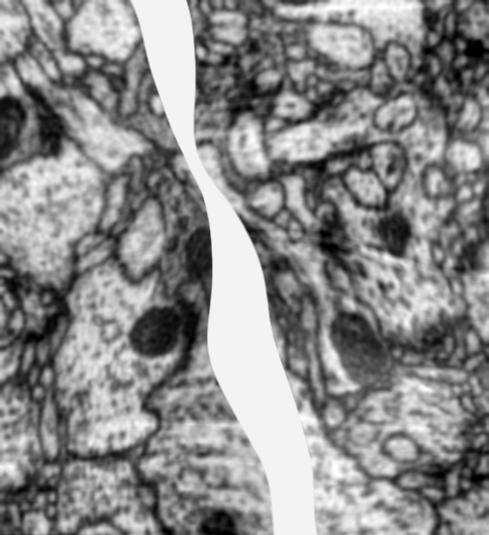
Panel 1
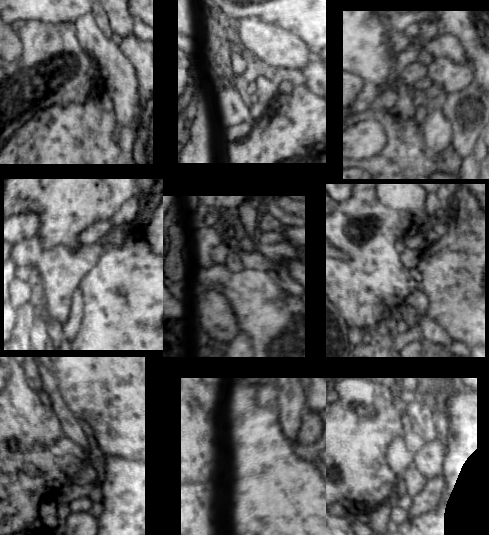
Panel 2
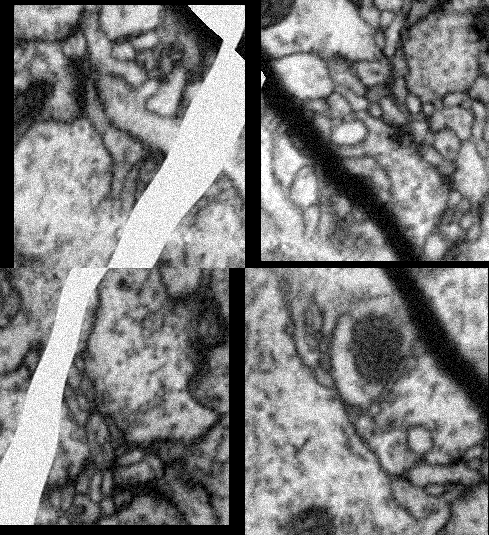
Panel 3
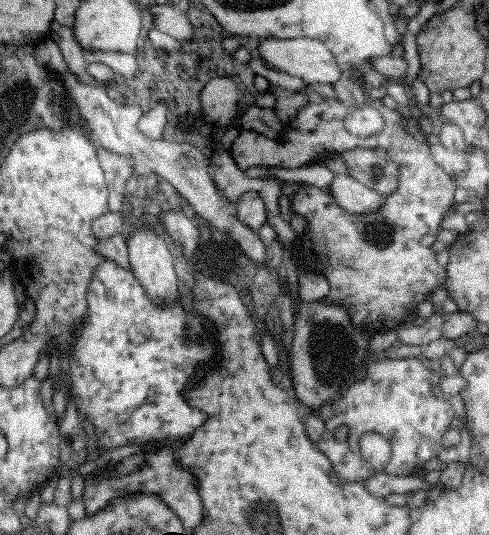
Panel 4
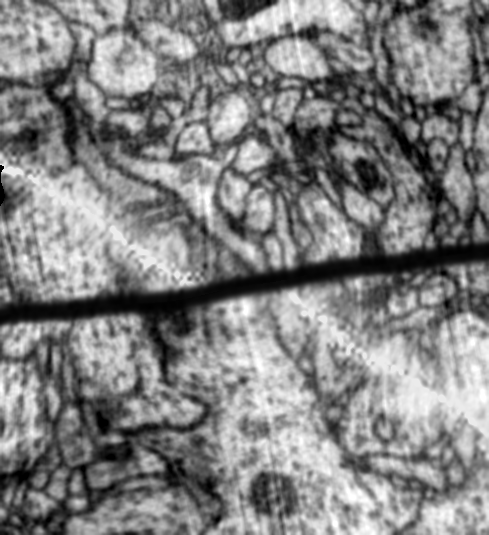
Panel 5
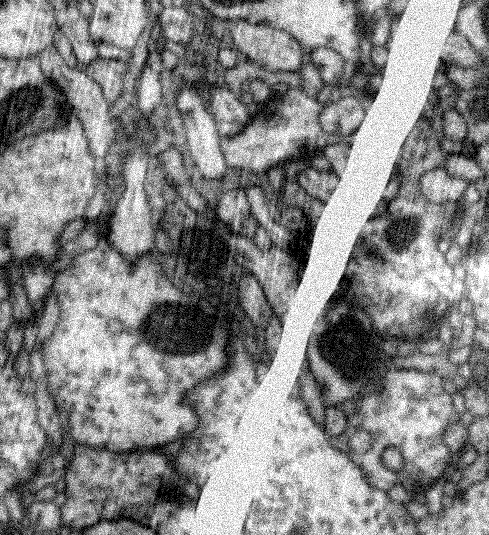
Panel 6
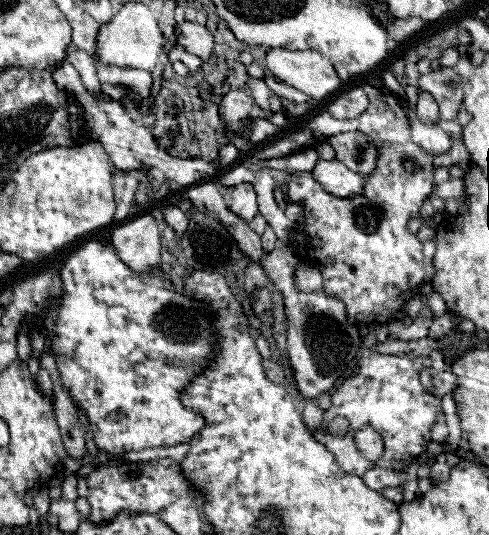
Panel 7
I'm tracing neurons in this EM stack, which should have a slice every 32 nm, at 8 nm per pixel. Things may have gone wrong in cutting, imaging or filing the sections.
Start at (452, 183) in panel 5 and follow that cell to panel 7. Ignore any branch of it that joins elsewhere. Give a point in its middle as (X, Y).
(459, 156)

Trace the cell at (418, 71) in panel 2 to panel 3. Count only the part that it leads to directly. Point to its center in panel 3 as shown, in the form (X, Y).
(372, 73)

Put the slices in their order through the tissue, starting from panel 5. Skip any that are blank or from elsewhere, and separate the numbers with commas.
5, 3, 4, 7, 1, 6, 2

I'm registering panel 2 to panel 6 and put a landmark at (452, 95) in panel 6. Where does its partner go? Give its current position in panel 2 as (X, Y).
(440, 98)

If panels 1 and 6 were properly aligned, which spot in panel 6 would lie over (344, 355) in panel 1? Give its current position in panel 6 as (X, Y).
(334, 366)

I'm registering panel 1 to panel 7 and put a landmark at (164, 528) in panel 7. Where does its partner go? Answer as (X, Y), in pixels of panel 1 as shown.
(117, 529)

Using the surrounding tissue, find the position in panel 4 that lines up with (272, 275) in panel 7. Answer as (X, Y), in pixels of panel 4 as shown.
(280, 284)

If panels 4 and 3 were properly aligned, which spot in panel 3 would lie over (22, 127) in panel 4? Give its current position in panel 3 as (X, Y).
(37, 119)

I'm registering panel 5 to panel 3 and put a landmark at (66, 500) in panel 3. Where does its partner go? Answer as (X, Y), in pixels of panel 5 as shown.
(20, 497)

